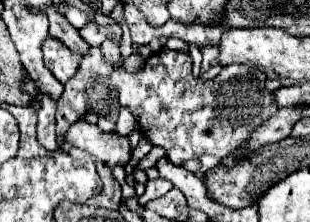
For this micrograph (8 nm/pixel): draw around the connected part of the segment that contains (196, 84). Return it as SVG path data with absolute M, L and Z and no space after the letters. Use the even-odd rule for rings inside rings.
M160 50L160 52L152 54L146 60L146 64L142 66L142 70L138 70L136 74L128 74L124 68L118 68L112 74L112 82L118 90L120 106L124 106L132 112L132 116L140 124L140 130L154 146L166 148L166 158L176 166L180 166L192 158L202 158L204 154L226 158L242 142L246 142L250 138L250 134L262 122L266 122L266 118L270 118L270 114L274 114L274 110L278 110L274 96L266 90L264 80L258 78L254 68L248 68L242 64L232 64L232 66L224 66L214 80L200 80L192 74L192 58L184 52L174 52L174 50Z

